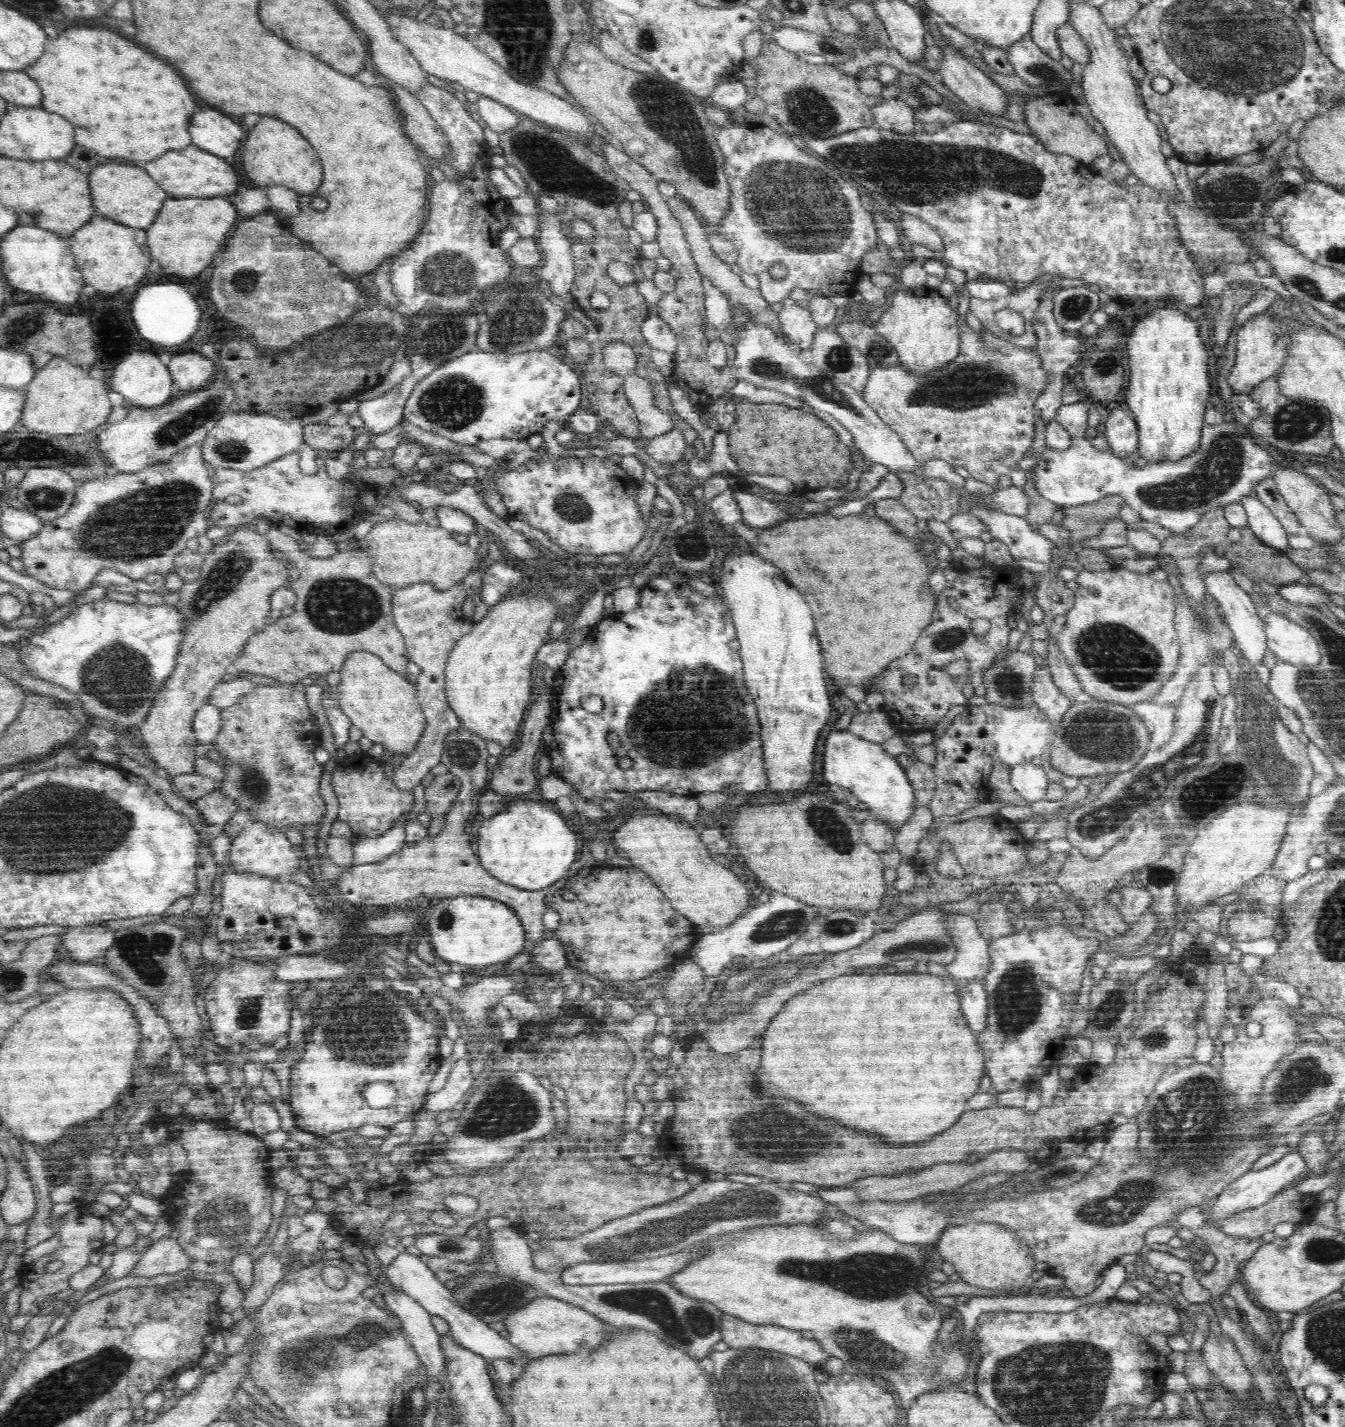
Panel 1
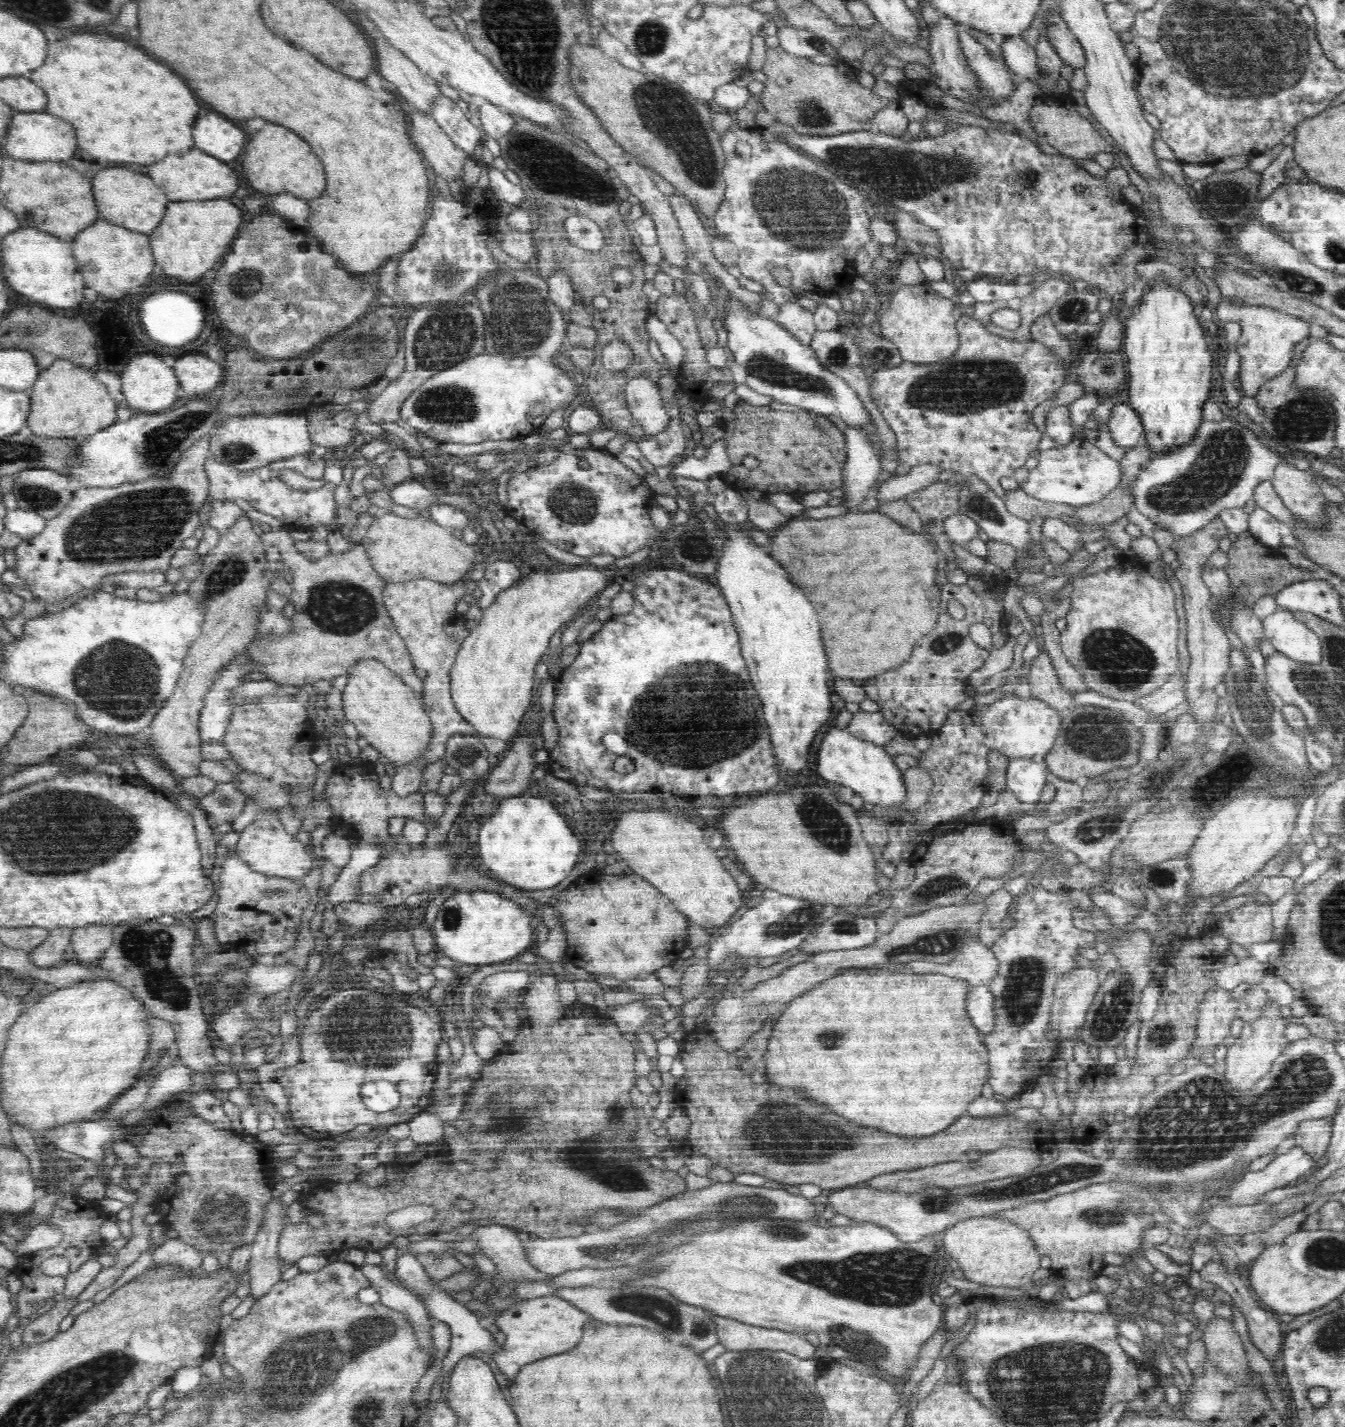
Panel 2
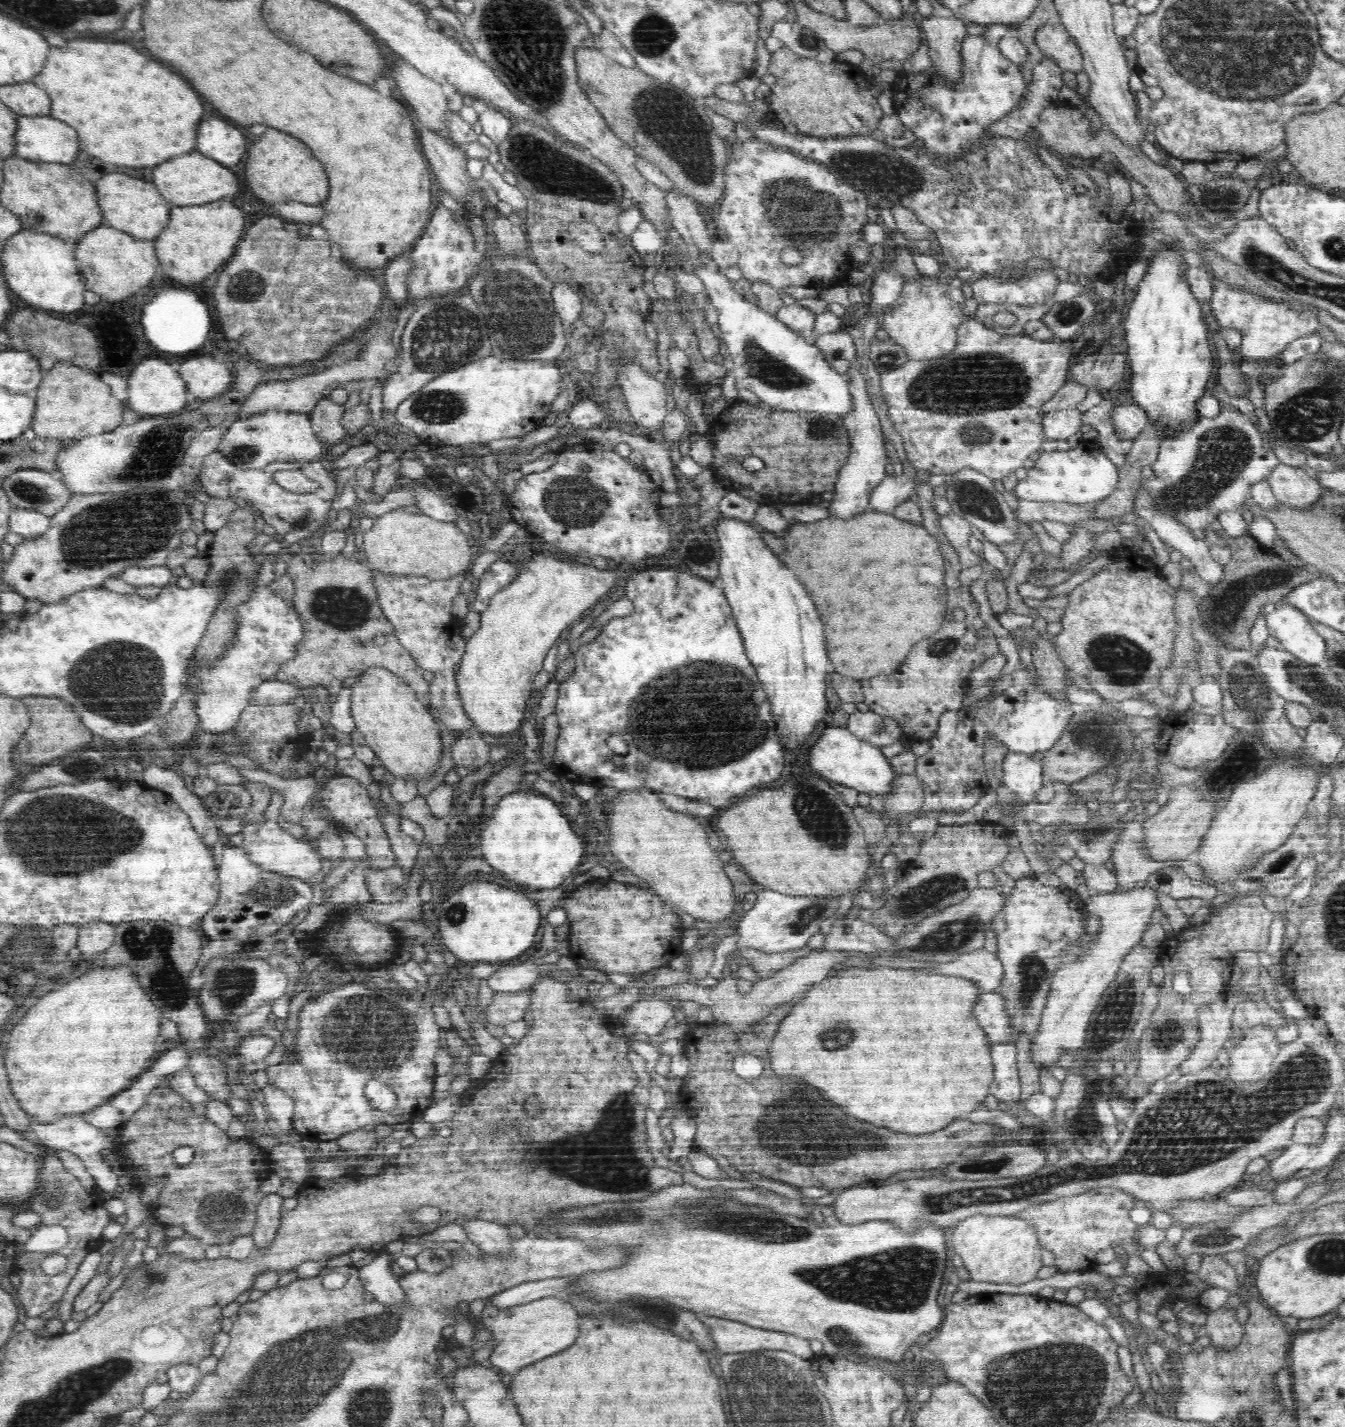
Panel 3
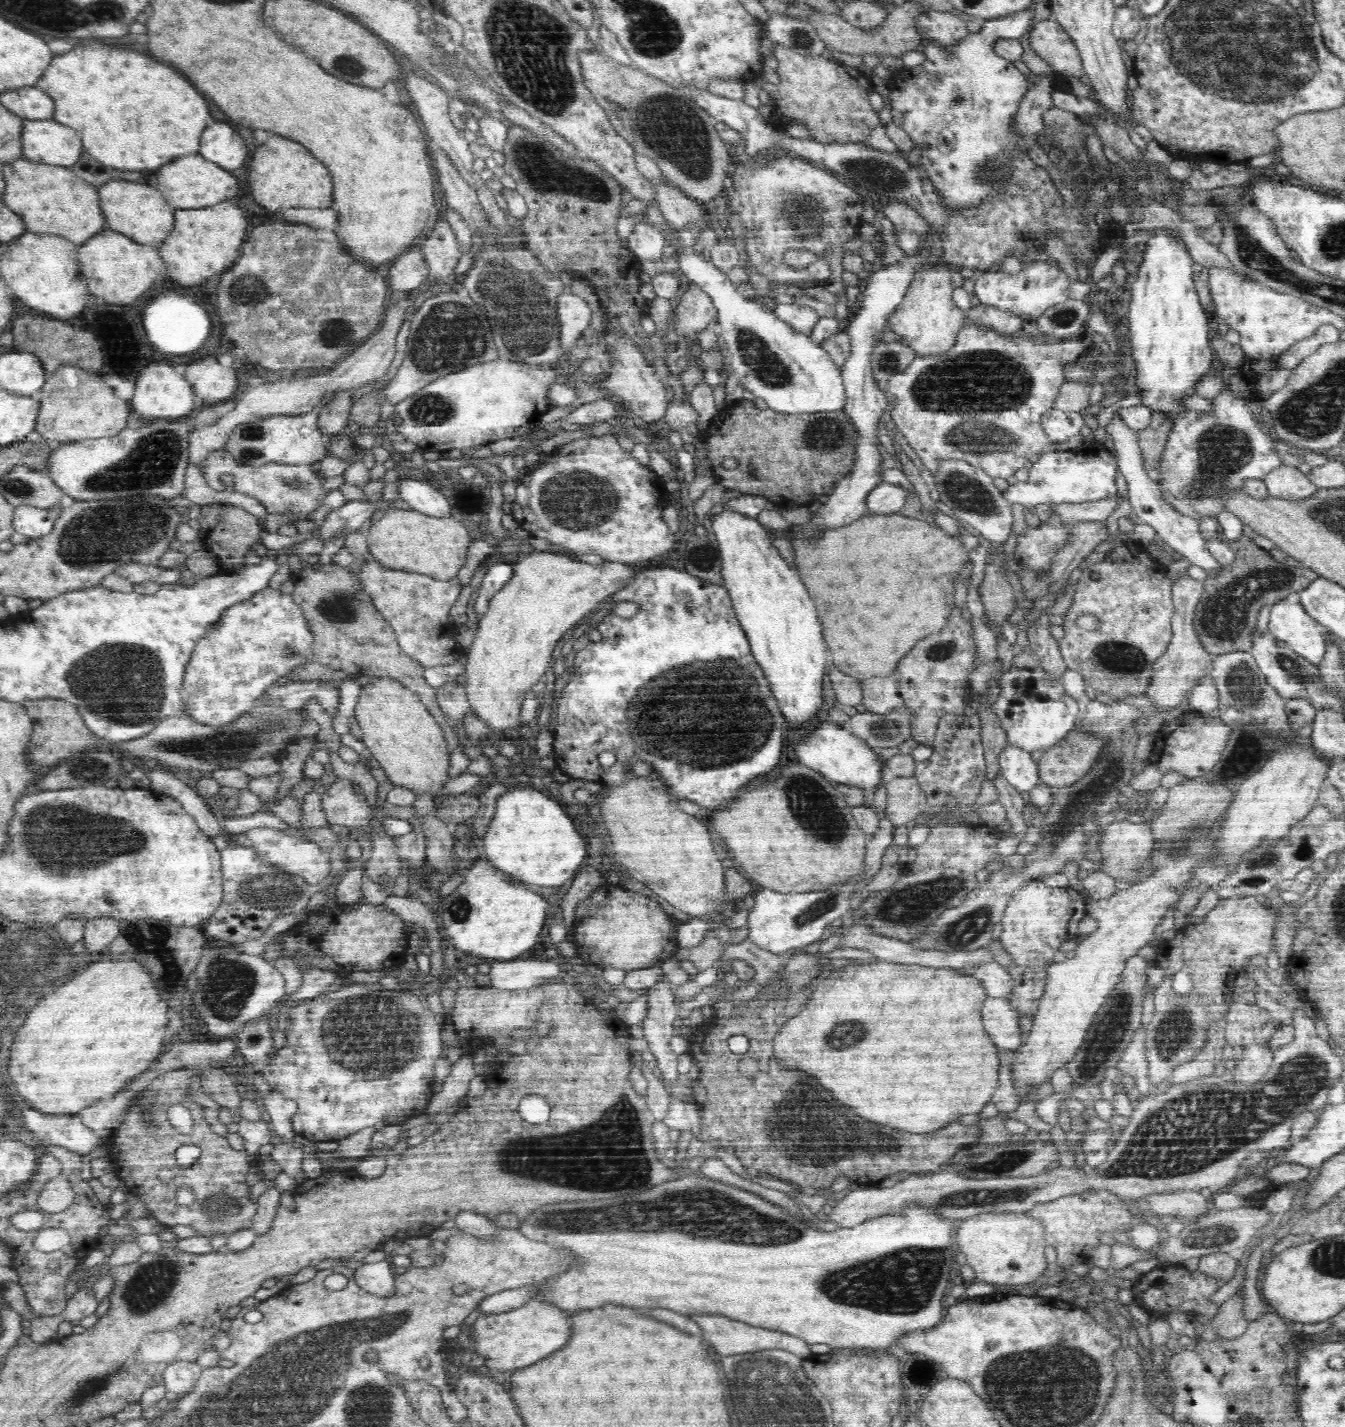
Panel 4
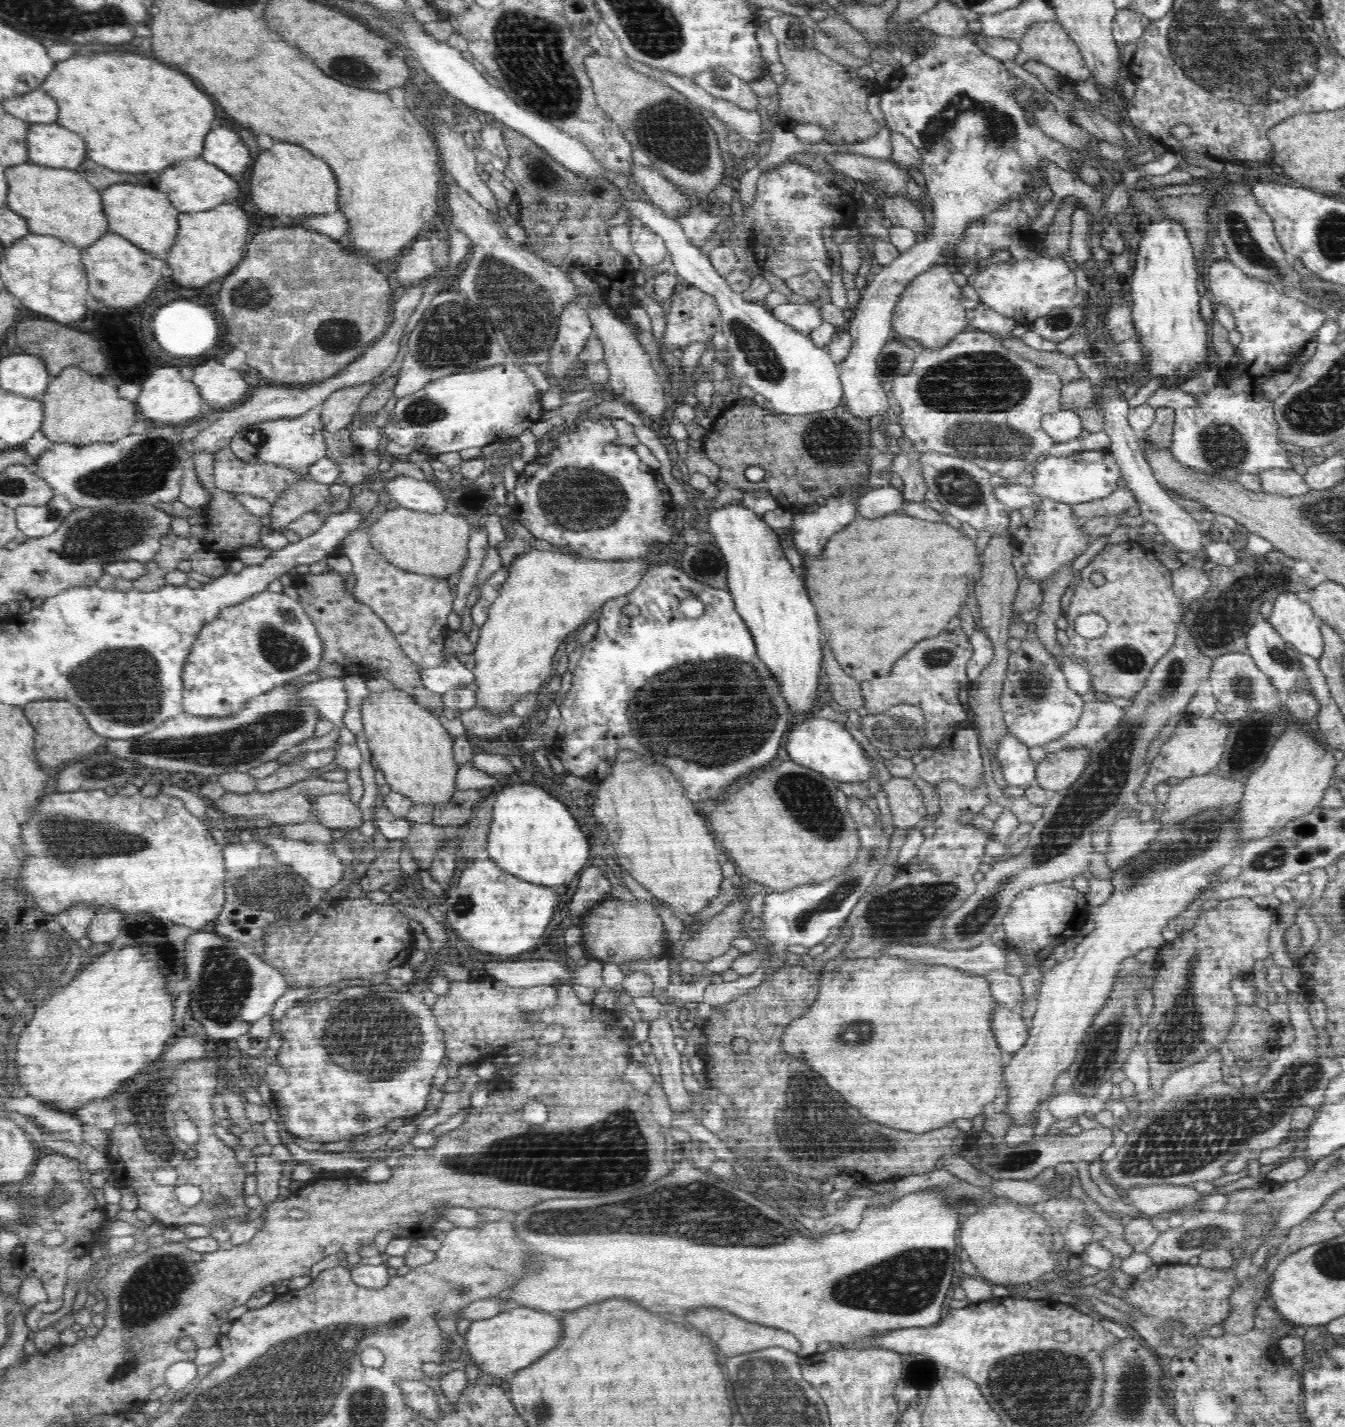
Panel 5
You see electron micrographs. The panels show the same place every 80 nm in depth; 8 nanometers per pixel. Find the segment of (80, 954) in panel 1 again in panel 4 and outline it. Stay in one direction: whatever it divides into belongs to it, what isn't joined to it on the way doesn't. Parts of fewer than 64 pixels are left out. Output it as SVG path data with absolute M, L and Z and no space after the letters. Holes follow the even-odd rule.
M112 917L93 918L85 921L84 941L86 953L96 955L119 936L121 921Z

